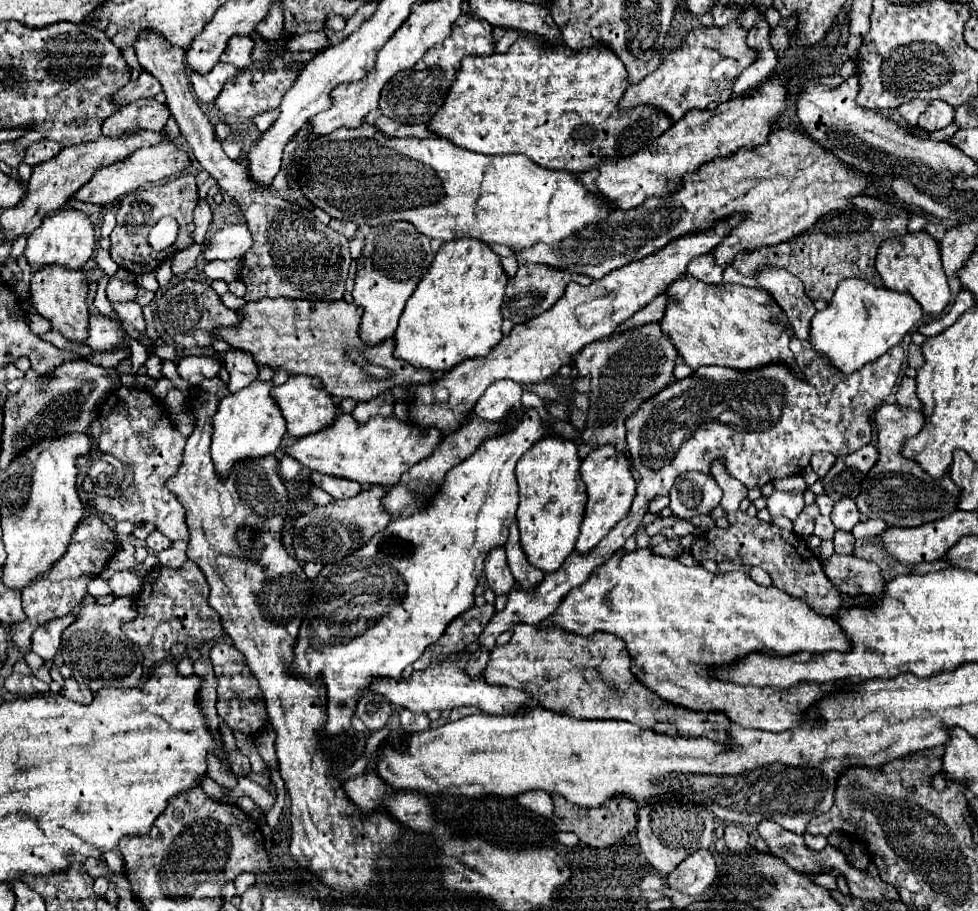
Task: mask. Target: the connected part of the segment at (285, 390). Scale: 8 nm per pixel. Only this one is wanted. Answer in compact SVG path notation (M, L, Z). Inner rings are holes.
M289 376L289 380L277 388L273 388L273 398L279 404L285 420L287 420L287 432L293 438L301 438L307 434L313 434L317 430L323 430L325 426L333 424L337 406L333 404L333 398L325 388L321 388L321 380L313 376Z

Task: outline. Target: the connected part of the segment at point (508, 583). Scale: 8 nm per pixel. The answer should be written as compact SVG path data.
M503 546L495 548L487 556L487 560L485 560L485 578L489 582L489 588L495 594L509 594L511 588L515 586L513 574L509 572L509 566L507 566L507 560L505 560Z

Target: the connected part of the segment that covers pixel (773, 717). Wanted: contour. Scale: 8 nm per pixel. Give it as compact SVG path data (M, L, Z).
M637 548L633 552L627 552L627 550L617 550L609 560L605 560L599 568L593 570L593 574L589 576L589 580L585 584L581 584L579 588L573 588L563 600L561 604L557 606L555 614L549 616L539 625L539 628L548 628L549 626L557 626L557 628L563 628L563 630L569 630L569 632L575 632L575 634L583 634L583 636L589 636L597 630L601 632L609 632L609 634L615 634L619 636L625 646L627 646L627 652L631 656L631 672L637 676L637 680L641 684L645 684L647 688L651 688L657 696L661 696L661 700L669 700L673 704L679 704L679 706L685 706L689 710L725 710L727 718L745 726L745 728L761 728L761 730L773 730L773 732L781 732L781 730L789 730L793 726L797 726L799 720L805 718L805 710L817 702L819 698L823 698L825 694L829 694L835 684L799 684L795 688L789 688L789 690L779 690L779 688L755 688L755 686L737 686L737 684L729 684L729 682L719 682L715 678L709 676L709 670L711 666L721 666L721 664L729 664L729 662L735 662L739 658L743 658L745 654L749 652L767 652L767 654L773 654L773 656L787 656L787 654L793 654L793 652L829 652L829 650L839 650L839 652L847 652L849 650L849 640L845 638L845 634L841 632L841 628L837 626L837 622L831 618L831 616L821 616L817 614L815 610L811 610L805 602L781 592L779 588L773 588L773 586L761 586L757 582L751 580L751 576L747 572L725 572L725 574L711 574L707 572L705 568L701 566L685 566L681 562L677 562L675 558L667 558L667 556L659 556L655 554L651 548Z

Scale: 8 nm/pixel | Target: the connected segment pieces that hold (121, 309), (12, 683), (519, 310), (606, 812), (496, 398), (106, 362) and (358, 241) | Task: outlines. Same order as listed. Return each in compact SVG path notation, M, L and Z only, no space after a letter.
M137 300L123 302L123 304L113 304L113 310L117 314L117 322L127 322L139 332L139 342L147 348L153 348L153 340L147 336L147 324L143 320L143 308Z
M11 674L5 680L5 688L13 694L13 696L39 696L39 694L47 694L49 686L41 680L37 680L35 676L21 676L21 674Z
M519 260L519 268L517 268L515 276L509 280L507 290L505 290L505 300L503 300L503 308L501 308L503 318L509 318L515 324L521 324L521 322L527 322L531 318L543 314L563 296L565 286L571 280L577 280L579 284L589 284L589 276L577 274L577 278L575 278L575 274L569 274L565 270L555 270L555 268L543 266L543 264L523 264Z
M551 794L555 810L553 810L553 822L557 824L559 830L575 832L581 842L593 846L593 848L609 848L615 842L621 842L633 828L637 820L637 802L629 798L619 798L619 800L609 800L599 808L581 808L575 804L569 804L557 794Z
M499 380L491 384L489 390L485 390L485 394L477 400L473 412L487 422L501 422L507 418L513 406L523 408L521 394L523 394L521 384L513 380Z
M115 350L115 352L95 352L93 356L89 356L91 362L99 364L99 366L111 366L115 368L123 358L129 358L129 352L127 350Z
M357 228L357 236L353 236L353 240L349 240L349 248L351 248L351 256L357 260L359 254L361 254L361 248L363 248L363 238L365 238L365 232L361 228Z

